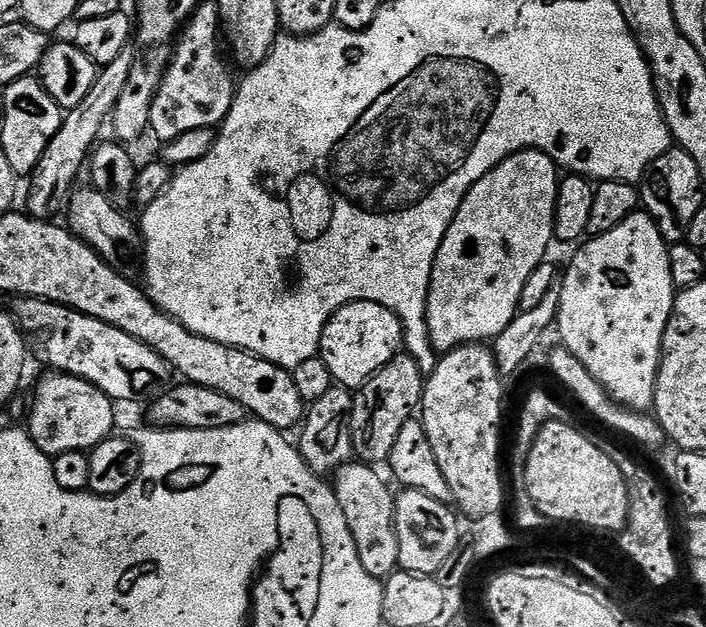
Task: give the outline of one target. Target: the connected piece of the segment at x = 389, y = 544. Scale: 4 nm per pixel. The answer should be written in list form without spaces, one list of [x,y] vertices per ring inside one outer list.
[[[349,462],[336,469],[334,487],[338,506],[342,506],[342,514],[346,514],[346,522],[350,526],[350,534],[354,534],[354,546],[358,546],[358,559],[362,561],[362,567],[375,580],[387,580],[400,568],[398,534],[394,526],[396,497],[393,489],[381,483],[371,464],[363,462]]]

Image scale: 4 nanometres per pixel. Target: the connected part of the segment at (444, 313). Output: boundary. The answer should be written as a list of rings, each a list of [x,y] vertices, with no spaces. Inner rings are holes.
[[[526,148],[522,152],[516,152],[510,158],[506,158],[490,174],[486,174],[466,194],[462,206],[458,206],[458,214],[454,214],[454,222],[450,222],[450,230],[446,230],[446,238],[442,238],[442,246],[438,246],[438,254],[434,258],[434,266],[430,274],[430,290],[426,302],[426,326],[430,334],[430,342],[435,346],[437,353],[443,354],[453,352],[461,348],[463,344],[478,344],[481,342],[492,342],[520,311],[520,299],[522,298],[522,286],[526,286],[526,278],[534,274],[539,264],[545,263],[548,247],[554,244],[554,233],[556,230],[556,199],[562,176],[558,171],[556,163],[539,148]]]

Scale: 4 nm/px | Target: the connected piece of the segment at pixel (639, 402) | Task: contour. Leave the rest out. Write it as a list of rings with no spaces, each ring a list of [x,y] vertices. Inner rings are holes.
[[[638,210],[634,214],[630,214],[630,218],[626,218],[626,222],[614,226],[614,230],[610,230],[601,236],[585,239],[577,247],[580,249],[577,250],[576,257],[569,262],[568,269],[565,272],[563,269],[562,279],[558,284],[560,305],[558,306],[555,327],[557,329],[560,328],[559,343],[563,347],[568,348],[570,354],[574,354],[574,358],[578,358],[578,362],[582,362],[582,366],[586,366],[586,370],[590,370],[590,374],[594,374],[596,381],[607,390],[609,396],[616,403],[623,404],[626,408],[633,408],[636,412],[648,412],[656,403],[656,376],[660,373],[660,347],[664,341],[666,326],[670,322],[670,314],[672,313],[672,307],[676,301],[676,293],[678,291],[674,278],[670,278],[669,247],[670,245],[662,238],[655,220],[647,212]]]

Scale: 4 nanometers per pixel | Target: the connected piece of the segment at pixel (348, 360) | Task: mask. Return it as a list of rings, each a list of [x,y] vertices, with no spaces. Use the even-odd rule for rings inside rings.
[[[350,302],[343,304],[326,322],[320,339],[320,360],[326,362],[333,381],[339,387],[358,390],[386,362],[401,355],[404,342],[402,322],[392,311],[378,302]]]

